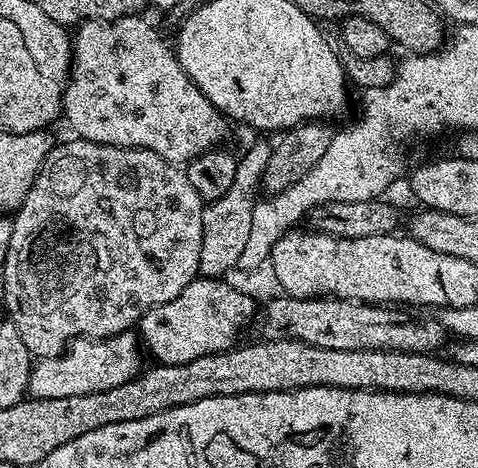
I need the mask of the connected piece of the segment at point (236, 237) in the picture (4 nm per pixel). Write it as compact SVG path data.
M268 143L253 144L245 153L240 153L231 190L227 190L223 198L208 201L202 207L203 246L199 250L199 272L202 277L221 278L224 277L224 272L240 265L251 231L251 210L259 199L263 170L267 170L267 158L271 158L271 147Z

